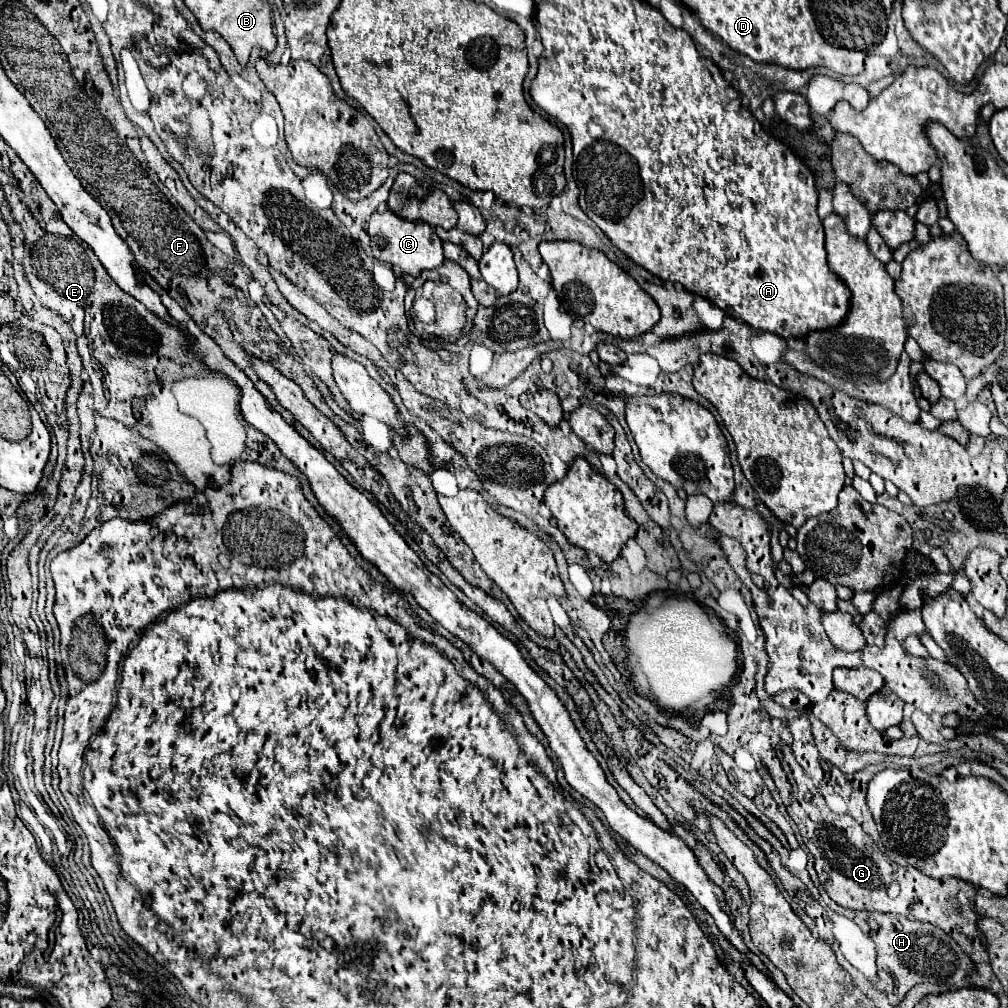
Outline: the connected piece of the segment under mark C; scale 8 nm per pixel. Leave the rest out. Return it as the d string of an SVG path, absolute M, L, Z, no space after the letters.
M391 211L373 213L371 219L369 219L367 233L371 237L371 249L373 249L375 259L401 267L401 271L405 275L417 277L423 269L435 269L435 267L443 265L443 261L445 261L443 241L423 221L415 221L415 223L413 221L403 221L397 215L393 215Z

